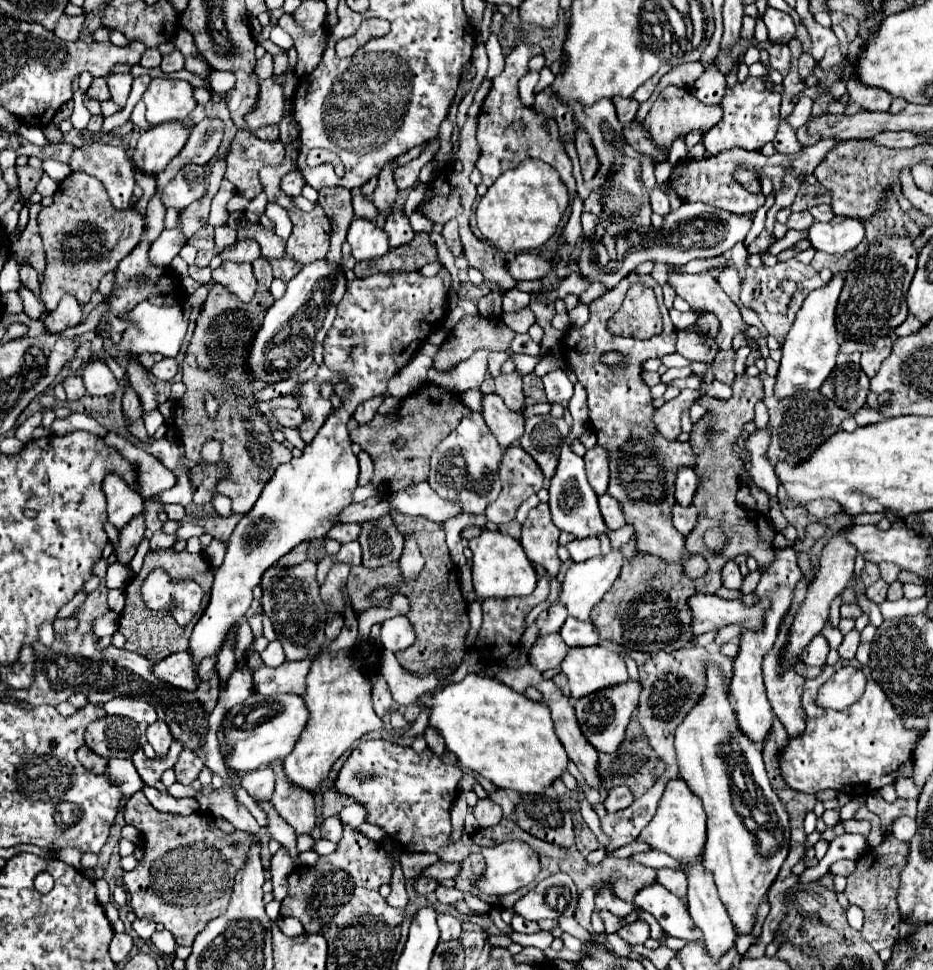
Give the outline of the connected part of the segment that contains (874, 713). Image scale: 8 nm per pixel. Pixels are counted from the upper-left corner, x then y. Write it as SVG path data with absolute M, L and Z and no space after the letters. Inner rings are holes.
M839 659L835 667L825 665L821 677L807 679L803 693L803 709L807 713L807 727L801 735L789 739L787 747L779 751L779 769L785 783L803 793L815 793L819 789L835 789L847 795L869 795L883 785L893 783L897 777L911 777L913 773L913 745L917 731L903 727L899 713L885 697L883 689L871 679L871 669L863 667L867 687L859 703L845 711L823 709L815 703L819 687L843 665L855 665L853 661Z

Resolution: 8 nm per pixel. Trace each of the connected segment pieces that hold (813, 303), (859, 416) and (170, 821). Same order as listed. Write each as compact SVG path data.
M835 275L829 283L809 293L809 297L803 301L803 307L799 309L793 327L789 329L785 343L783 343L783 357L777 373L777 385L775 393L777 397L789 397L799 389L819 389L823 381L829 377L829 373L837 365L837 353L839 353L839 339L837 329L833 321L833 311L839 299L839 293L845 285L845 277Z
M863 407L861 411L855 413L855 419L857 419L859 425L869 425L869 423L877 423L881 419L881 413L877 413L871 407Z
M137 791L135 795L127 799L127 805L123 807L123 815L127 825L135 825L141 831L143 851L145 851L137 867L129 873L123 873L123 883L129 893L129 903L135 915L139 919L151 919L155 923L165 925L165 929L173 933L177 945L191 945L193 937L207 925L207 921L227 911L227 905L233 893L235 875L245 863L247 851L255 843L255 837L239 829L235 829L233 833L225 833L215 825L215 819L211 815L201 811L191 815L157 811L141 791Z

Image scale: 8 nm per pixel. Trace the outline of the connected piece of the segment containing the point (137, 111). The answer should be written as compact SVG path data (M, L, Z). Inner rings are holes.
M139 101L139 103L135 105L135 109L133 109L133 113L131 113L131 121L133 121L133 125L137 125L137 127L141 127L141 129L149 129L149 127L151 127L149 121L145 119L145 103L143 103L143 101Z

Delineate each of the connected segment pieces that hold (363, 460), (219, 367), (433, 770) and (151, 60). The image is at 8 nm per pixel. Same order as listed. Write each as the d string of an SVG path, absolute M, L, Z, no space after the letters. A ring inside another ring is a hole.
M361 451L357 457L359 457L359 467L361 467L359 485L367 485L369 479L371 479L371 475L373 475L373 461L371 461L371 457L365 451Z
M265 257L253 261L253 273L257 279L257 293L249 303L223 289L223 285L213 283L183 359L183 383L187 385L187 393L177 401L175 419L177 437L185 447L185 457L197 465L209 465L201 459L201 447L205 443L213 439L221 443L219 463L227 463L227 477L217 483L217 491L227 495L233 501L233 513L241 515L249 513L255 505L265 481L269 481L277 465L291 461L291 451L273 439L269 419L257 409L259 401L255 399L255 393L265 389L269 383L249 377L247 359L251 341L263 325L265 309L275 301L269 293L273 273ZM205 395L213 395L219 403L215 417L209 417L205 411Z
M365 741L349 755L337 775L335 789L353 797L367 807L367 821L381 825L407 851L437 853L441 861L461 863L467 855L477 853L477 845L463 833L459 843L447 845L451 833L449 809L457 797L461 767L453 753L433 757L429 749L417 755L411 747L389 741Z
M147 49L147 51L143 53L143 57L141 57L139 63L141 63L143 67L147 67L147 69L159 67L159 63L161 63L161 53L159 53L159 49Z

